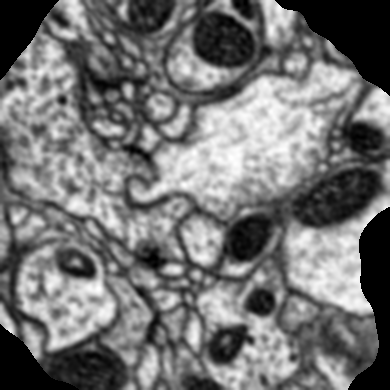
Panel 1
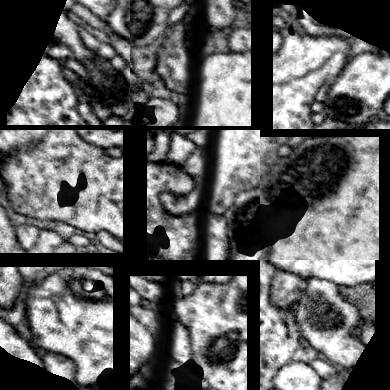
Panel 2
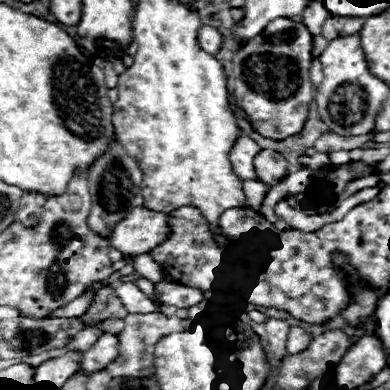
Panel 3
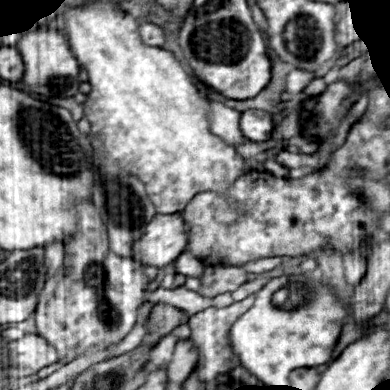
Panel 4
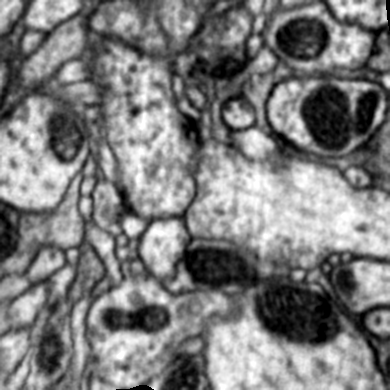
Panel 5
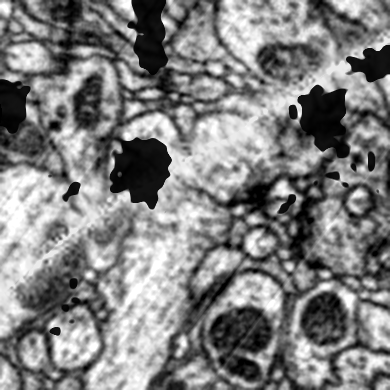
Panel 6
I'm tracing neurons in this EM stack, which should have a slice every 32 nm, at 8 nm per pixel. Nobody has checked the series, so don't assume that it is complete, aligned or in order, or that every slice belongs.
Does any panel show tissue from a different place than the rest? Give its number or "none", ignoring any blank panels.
none

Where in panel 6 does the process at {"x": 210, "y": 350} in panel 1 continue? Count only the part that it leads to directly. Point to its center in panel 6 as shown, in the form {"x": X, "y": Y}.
{"x": 80, "y": 106}

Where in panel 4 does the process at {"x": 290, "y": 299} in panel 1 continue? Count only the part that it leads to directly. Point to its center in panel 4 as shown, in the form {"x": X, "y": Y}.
{"x": 55, "y": 252}

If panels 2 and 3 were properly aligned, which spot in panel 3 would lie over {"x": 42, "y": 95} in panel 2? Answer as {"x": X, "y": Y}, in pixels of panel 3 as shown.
{"x": 375, "y": 225}

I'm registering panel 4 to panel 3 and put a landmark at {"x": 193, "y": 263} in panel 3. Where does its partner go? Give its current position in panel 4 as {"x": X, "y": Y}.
{"x": 227, "y": 245}

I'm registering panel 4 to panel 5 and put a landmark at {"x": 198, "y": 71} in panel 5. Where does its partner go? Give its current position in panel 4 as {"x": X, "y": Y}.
{"x": 310, "y": 147}

